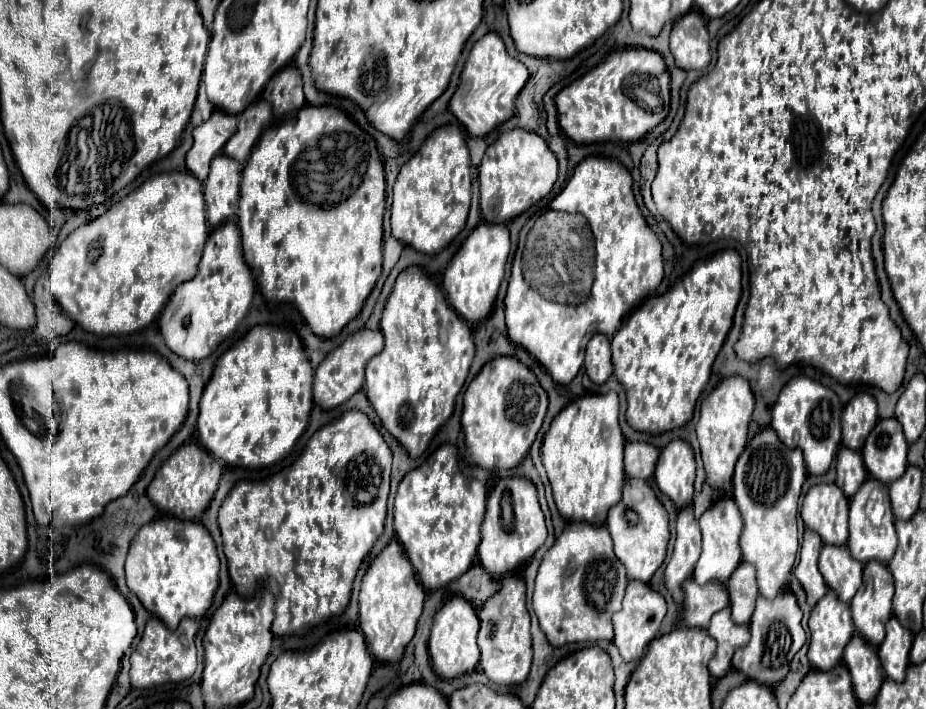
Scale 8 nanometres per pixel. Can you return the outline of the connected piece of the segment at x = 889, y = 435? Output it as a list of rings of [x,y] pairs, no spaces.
[[[879,419],[863,447],[863,461],[871,477],[881,483],[899,479],[907,469],[907,441],[897,419]]]

